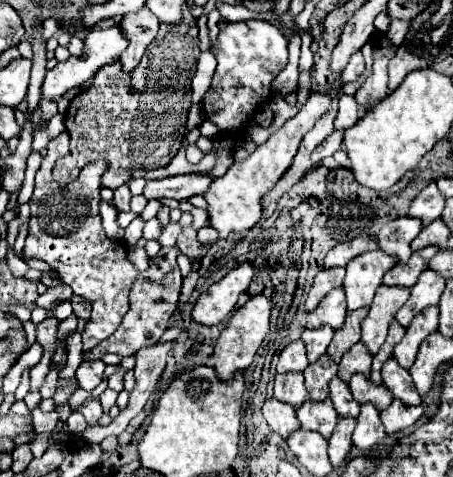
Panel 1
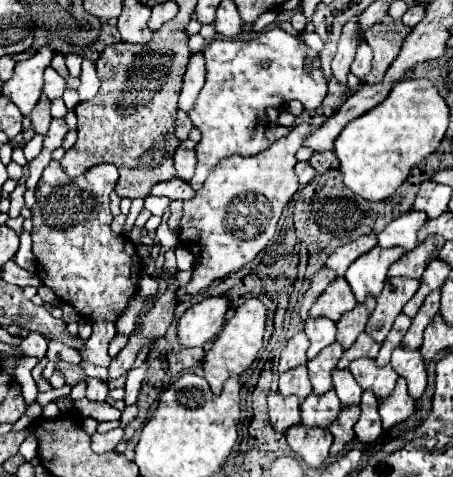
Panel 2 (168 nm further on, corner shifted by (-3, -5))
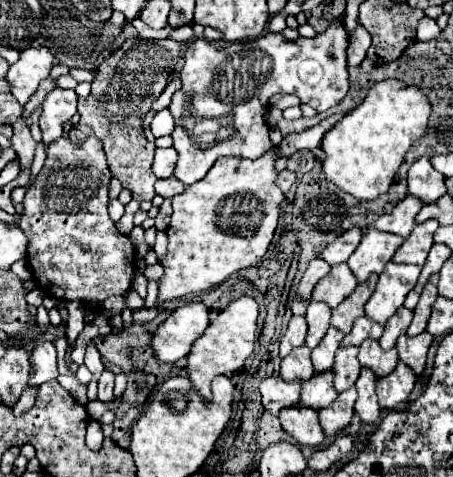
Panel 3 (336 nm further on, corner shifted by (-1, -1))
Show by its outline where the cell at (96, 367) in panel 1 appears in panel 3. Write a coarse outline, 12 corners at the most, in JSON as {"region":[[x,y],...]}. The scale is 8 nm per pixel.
{"region":[[52,343],[30,355],[28,385],[38,387],[60,375]]}

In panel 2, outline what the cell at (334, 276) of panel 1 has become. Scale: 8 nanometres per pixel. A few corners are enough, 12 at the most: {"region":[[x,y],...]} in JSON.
{"region":[[322,269],[312,277],[302,299],[302,321],[308,319],[312,303],[336,279],[336,271]]}

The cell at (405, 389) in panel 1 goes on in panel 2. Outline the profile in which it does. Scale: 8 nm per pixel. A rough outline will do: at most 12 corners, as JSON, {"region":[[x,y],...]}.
{"region":[[396,347],[390,365],[418,401],[426,389],[420,351]]}

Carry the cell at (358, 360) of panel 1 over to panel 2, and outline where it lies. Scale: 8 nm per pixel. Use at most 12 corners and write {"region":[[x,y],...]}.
{"region":[[366,333],[356,339],[338,361],[338,369],[348,369],[354,359],[376,359],[380,345]]}

